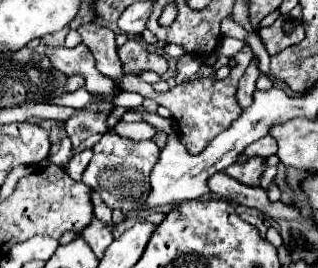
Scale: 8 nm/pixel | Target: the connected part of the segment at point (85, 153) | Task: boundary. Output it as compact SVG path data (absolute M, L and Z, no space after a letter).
M83 149L81 153L77 153L77 155L73 155L73 157L71 157L71 161L67 163L65 171L67 171L67 173L69 173L69 175L75 179L75 181L81 181L83 171L87 169L87 165L89 165L91 157L93 157L91 149Z

